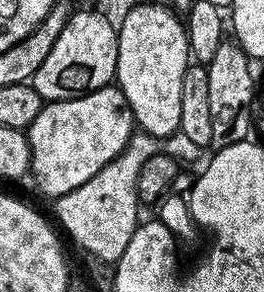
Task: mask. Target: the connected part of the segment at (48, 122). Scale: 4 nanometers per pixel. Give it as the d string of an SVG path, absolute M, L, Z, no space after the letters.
M115 84L83 94L80 98L46 103L41 112L37 112L37 120L33 120L33 124L25 131L31 149L30 177L35 177L41 193L48 194L51 200L57 200L62 194L73 192L73 188L81 188L85 180L93 180L93 176L97 176L97 172L101 172L105 164L113 161L127 147L128 140L136 130L135 118L131 115L129 104Z

